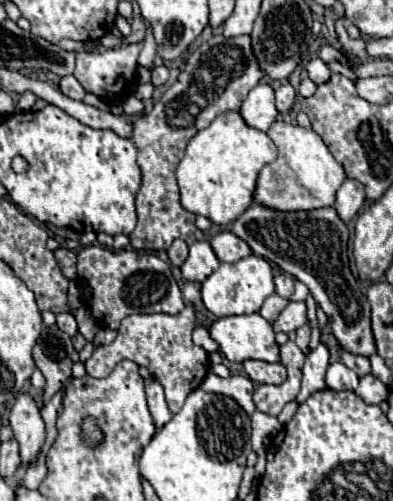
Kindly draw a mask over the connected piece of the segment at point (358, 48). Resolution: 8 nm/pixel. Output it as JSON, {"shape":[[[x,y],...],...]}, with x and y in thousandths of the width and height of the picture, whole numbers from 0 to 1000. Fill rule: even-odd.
{"shape":[[[863,38],[852,42],[852,62],[858,62],[863,86],[873,90],[873,98],[883,98],[888,106],[898,106],[903,114],[913,114],[913,118],[924,118],[924,122],[939,118],[939,110],[929,106],[929,82],[924,82],[924,78],[893,78],[878,58],[863,58]]]}

